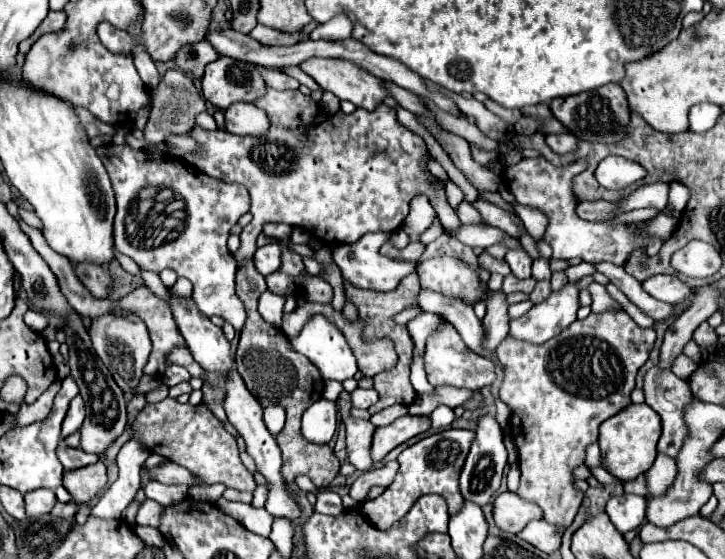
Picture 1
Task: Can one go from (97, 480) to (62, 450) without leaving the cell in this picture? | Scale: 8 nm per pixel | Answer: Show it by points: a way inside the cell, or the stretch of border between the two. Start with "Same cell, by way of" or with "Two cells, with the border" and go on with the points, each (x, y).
Two cells, with the border (64, 470), (72, 471), (75, 469), (79, 469), (79, 467), (83, 468), (87, 465), (95, 464), (97, 463), (97, 461), (100, 460)

